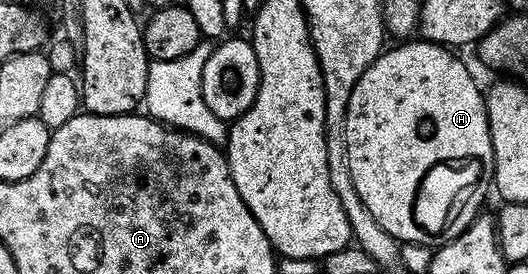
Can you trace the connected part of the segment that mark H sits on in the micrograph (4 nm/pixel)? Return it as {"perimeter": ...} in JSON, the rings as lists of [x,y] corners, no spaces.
{"perimeter":[[[409,39],[403,43],[393,44],[394,47],[385,48],[380,56],[366,67],[362,79],[354,87],[354,95],[350,95],[350,107],[346,111],[346,151],[348,152],[348,166],[350,167],[350,179],[354,179],[354,191],[358,191],[359,197],[364,200],[366,207],[370,207],[370,215],[378,221],[380,227],[384,228],[390,236],[396,238],[400,243],[409,241],[412,245],[432,245],[439,247],[447,241],[453,241],[463,229],[478,215],[477,210],[464,209],[461,213],[455,213],[452,208],[456,200],[463,195],[467,189],[472,189],[484,177],[484,172],[489,172],[490,167],[495,166],[494,147],[490,135],[490,123],[488,122],[488,103],[485,94],[480,93],[472,73],[455,57],[451,48],[435,45],[433,41],[423,39]]]}

